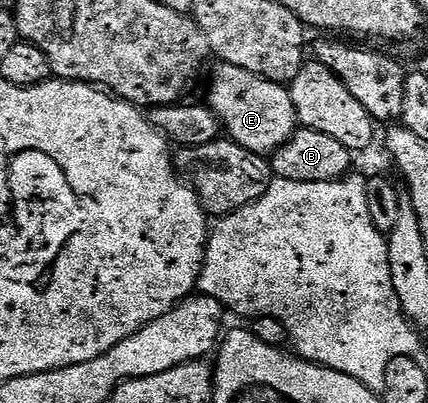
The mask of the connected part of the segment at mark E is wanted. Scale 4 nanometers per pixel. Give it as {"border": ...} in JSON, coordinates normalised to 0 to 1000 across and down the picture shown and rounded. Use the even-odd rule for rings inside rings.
{"border":[[[502,159],[500,184],[491,191],[491,243],[486,258],[512,300],[523,313],[523,330],[535,347],[549,350],[561,365],[570,365],[591,380],[636,385],[685,335],[699,318],[692,266],[682,266],[682,236],[675,218],[647,211],[607,186],[589,186],[589,176],[570,176],[561,166],[540,161]]]}

